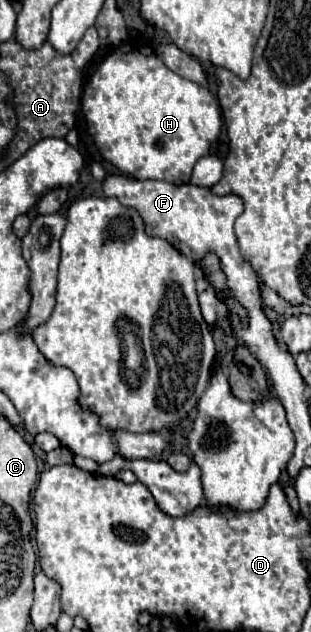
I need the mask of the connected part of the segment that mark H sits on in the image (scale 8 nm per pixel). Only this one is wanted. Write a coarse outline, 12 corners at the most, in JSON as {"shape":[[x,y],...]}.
{"shape":[[124,43],[82,113],[134,179],[188,183],[222,127],[212,93]]}

